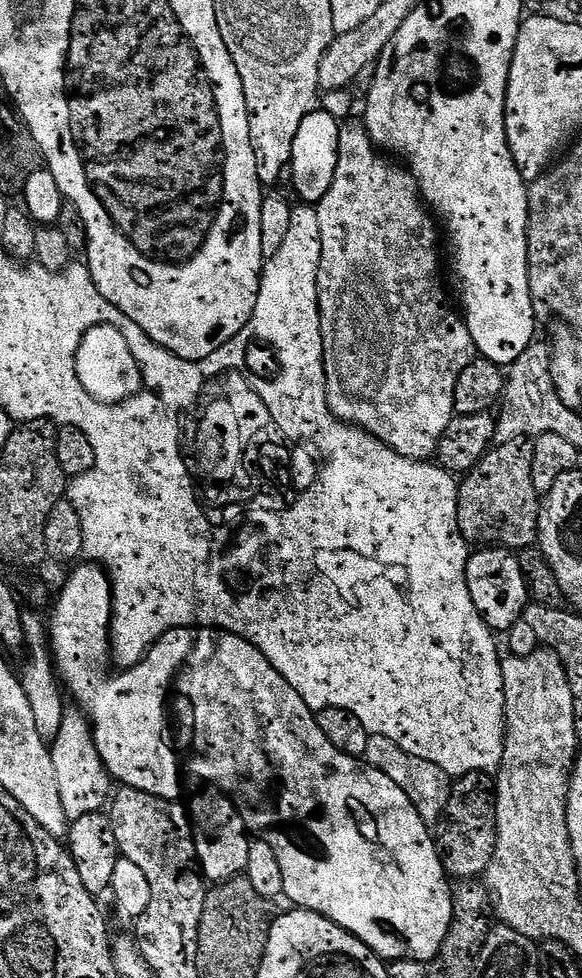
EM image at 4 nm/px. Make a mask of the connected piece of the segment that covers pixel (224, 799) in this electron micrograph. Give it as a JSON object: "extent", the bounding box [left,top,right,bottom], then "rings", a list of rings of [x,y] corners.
{"extent":[190,790,252,882],"rings":[[[208,790],[190,803],[192,835],[196,838],[196,863],[205,881],[219,882],[241,875],[245,871],[252,848],[248,845],[250,829],[240,816],[235,800],[220,790]]]}

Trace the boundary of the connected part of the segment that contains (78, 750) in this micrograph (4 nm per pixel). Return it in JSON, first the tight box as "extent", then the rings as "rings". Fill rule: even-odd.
{"extent":[49,718,112,821],"rings":[[[87,718],[84,724],[62,724],[49,752],[65,817],[73,821],[86,814],[101,811],[111,797],[112,779],[93,740],[91,719]]]}

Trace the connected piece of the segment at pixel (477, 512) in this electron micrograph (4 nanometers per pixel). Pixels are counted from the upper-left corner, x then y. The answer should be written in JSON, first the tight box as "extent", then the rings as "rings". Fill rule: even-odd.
{"extent":[458,438,542,550],"rings":[[[519,438],[490,448],[459,481],[458,526],[469,545],[521,550],[537,543],[542,500],[534,490],[530,466],[534,466],[532,440]]]}

